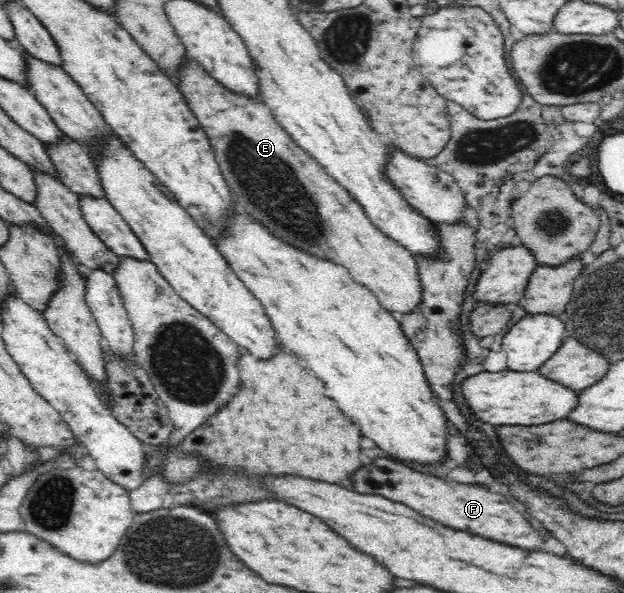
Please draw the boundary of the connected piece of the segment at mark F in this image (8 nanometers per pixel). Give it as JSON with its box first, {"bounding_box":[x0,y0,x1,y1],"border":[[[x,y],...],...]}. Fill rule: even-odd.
{"bounding_box":[353,459,545,549],"border":[[[379,459],[377,463],[379,465],[363,467],[355,473],[355,479],[353,479],[355,491],[379,493],[387,499],[405,503],[411,509],[423,513],[425,517],[437,519],[447,527],[471,531],[471,533],[477,533],[501,543],[511,543],[511,545],[529,547],[529,549],[539,549],[545,545],[545,533],[541,531],[541,527],[537,529],[523,513],[515,511],[515,505],[509,499],[505,499],[499,493],[489,493],[485,489],[463,485],[463,483],[447,483],[433,475],[421,475],[389,459]]]}

